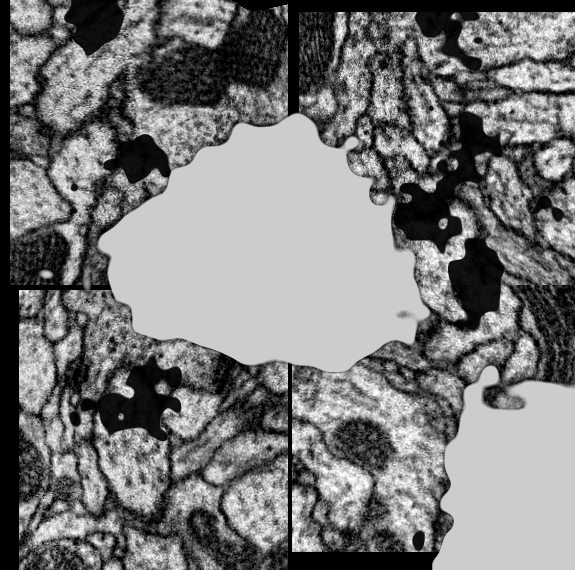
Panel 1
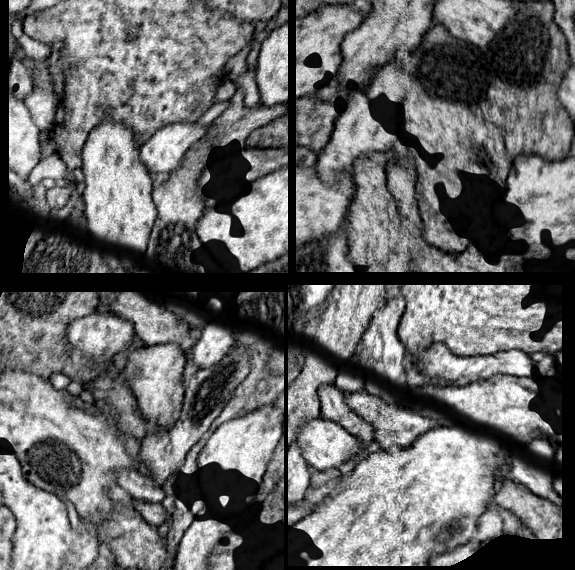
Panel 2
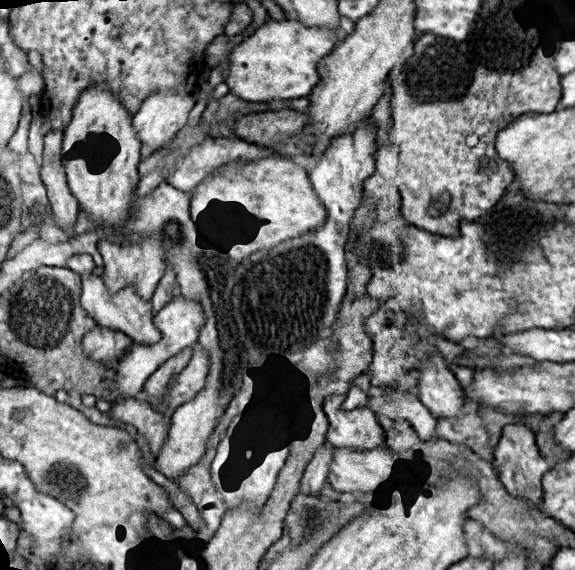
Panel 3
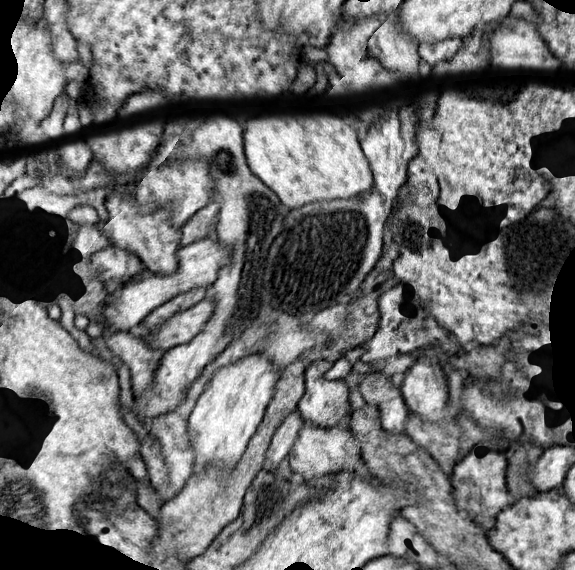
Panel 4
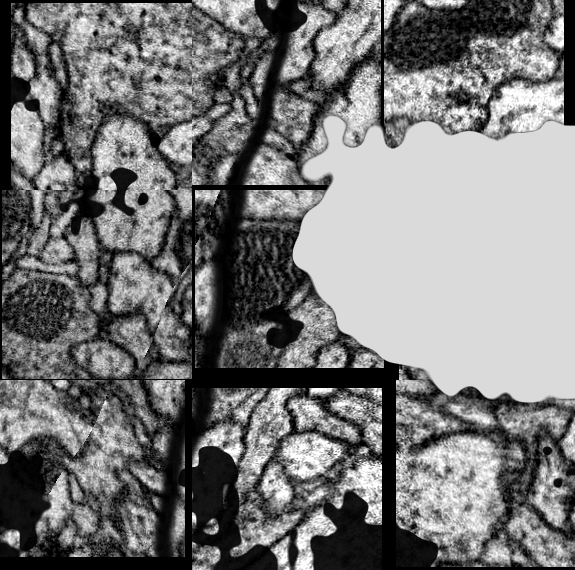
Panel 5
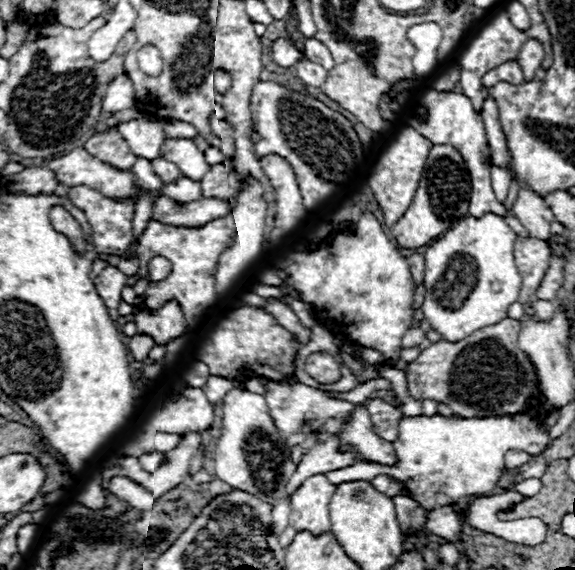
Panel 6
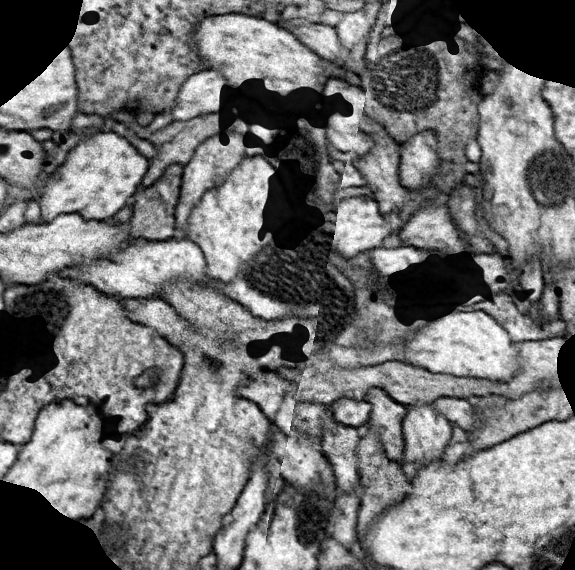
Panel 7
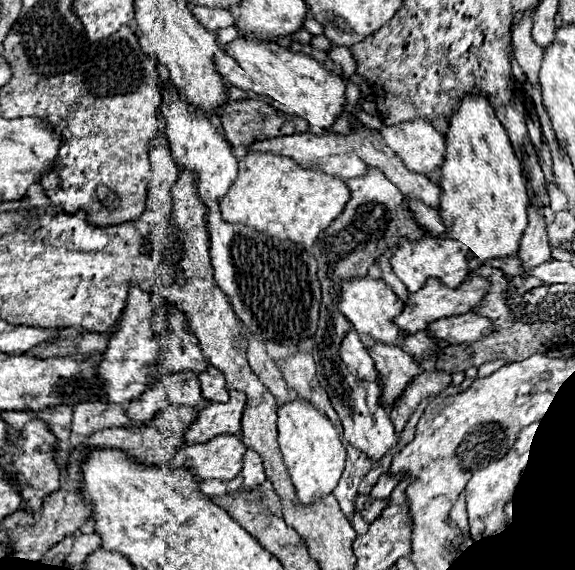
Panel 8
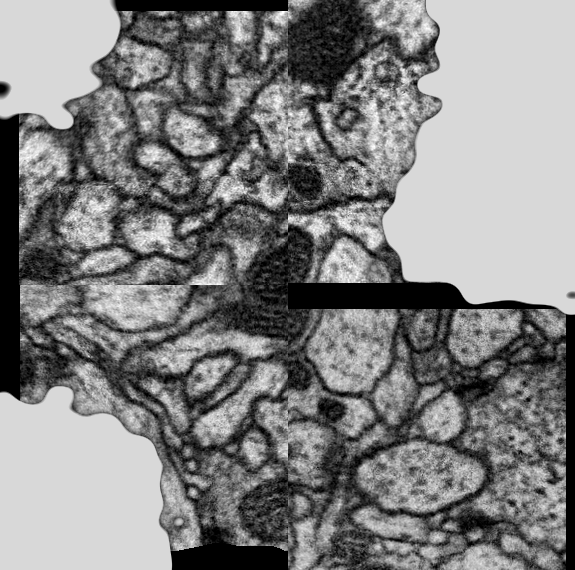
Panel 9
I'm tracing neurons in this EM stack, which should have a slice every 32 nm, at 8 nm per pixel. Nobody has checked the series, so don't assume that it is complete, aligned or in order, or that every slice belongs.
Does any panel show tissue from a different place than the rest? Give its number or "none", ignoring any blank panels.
6

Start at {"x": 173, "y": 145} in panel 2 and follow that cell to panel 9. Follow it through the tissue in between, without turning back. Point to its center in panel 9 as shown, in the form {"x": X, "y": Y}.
{"x": 444, "y": 418}

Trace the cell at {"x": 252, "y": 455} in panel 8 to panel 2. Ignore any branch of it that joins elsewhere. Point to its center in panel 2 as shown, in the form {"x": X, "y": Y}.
{"x": 294, "y": 483}

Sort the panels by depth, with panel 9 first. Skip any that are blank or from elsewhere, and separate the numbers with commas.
9, 4, 3, 1, 8, 7, 5, 2

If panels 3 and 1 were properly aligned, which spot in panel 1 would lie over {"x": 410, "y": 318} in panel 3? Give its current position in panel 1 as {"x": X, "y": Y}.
{"x": 404, "y": 58}

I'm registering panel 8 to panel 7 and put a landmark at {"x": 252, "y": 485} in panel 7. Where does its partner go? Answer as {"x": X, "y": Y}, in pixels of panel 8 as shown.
{"x": 41, "y": 332}

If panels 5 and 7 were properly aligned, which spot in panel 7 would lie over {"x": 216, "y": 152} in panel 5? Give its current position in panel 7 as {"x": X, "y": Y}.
{"x": 205, "y": 133}

